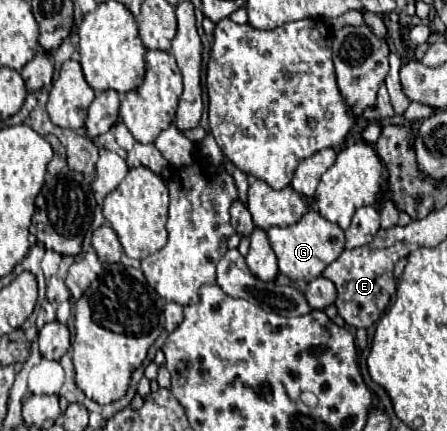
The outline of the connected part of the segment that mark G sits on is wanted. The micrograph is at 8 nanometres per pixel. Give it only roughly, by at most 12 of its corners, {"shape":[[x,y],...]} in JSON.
{"shape":[[317,210],[267,230],[279,272],[311,282],[339,258],[343,230]]}

